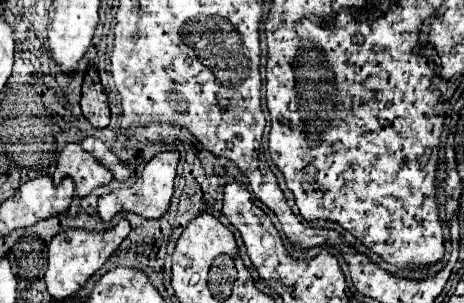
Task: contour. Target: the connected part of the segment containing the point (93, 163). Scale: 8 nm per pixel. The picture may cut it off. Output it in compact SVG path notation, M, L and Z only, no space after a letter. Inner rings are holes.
M67 144L57 160L57 170L53 174L53 184L59 184L63 178L73 178L75 196L85 198L93 194L95 188L109 184L113 174L101 166L91 154L87 154L79 144Z

